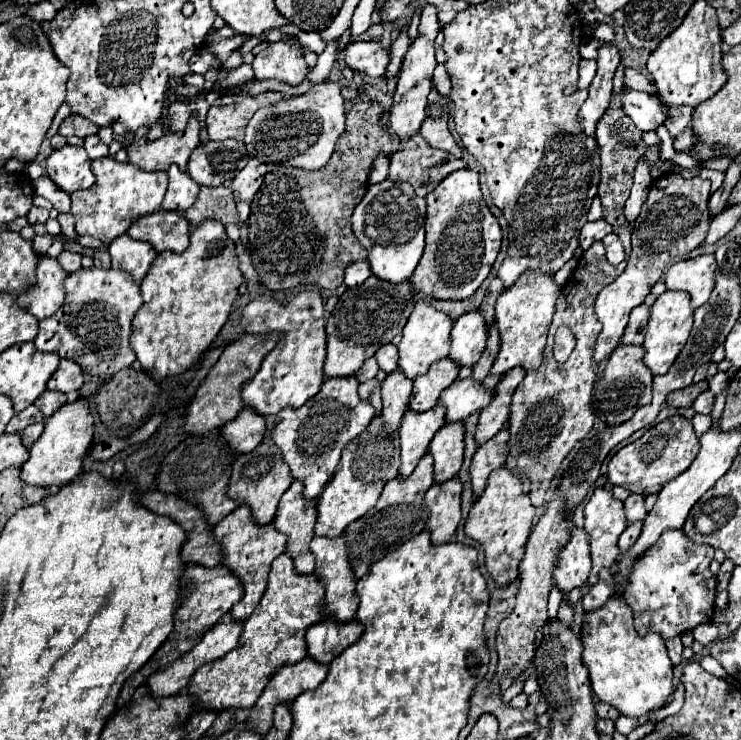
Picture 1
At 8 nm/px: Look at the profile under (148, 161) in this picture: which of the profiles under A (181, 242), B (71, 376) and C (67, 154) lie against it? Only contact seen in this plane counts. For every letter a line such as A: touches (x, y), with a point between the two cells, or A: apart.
A: apart
B: apart
C: apart

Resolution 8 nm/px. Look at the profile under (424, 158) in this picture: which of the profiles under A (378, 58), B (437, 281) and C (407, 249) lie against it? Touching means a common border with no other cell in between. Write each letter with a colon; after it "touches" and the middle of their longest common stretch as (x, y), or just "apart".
A: apart
B: touches (443, 179)
C: touches (407, 184)

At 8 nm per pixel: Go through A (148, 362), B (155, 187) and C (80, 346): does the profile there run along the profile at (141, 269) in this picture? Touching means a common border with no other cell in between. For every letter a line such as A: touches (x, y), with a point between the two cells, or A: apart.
A: touches (149, 269)
B: touches (117, 237)
C: touches (127, 273)

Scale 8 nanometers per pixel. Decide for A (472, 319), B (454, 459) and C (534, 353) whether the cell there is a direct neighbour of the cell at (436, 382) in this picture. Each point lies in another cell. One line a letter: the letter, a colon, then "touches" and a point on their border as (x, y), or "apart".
A: touches (453, 361)
B: apart
C: apart

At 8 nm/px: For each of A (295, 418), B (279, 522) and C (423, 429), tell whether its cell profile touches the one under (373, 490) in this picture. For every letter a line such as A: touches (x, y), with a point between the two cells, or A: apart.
A: touches (341, 454)
B: touches (315, 517)
C: touches (399, 451)

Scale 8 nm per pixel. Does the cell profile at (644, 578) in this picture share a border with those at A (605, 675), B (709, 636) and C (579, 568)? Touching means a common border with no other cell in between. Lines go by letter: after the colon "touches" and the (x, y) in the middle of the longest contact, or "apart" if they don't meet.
A: touches (635, 628)
B: touches (701, 624)
C: apart

